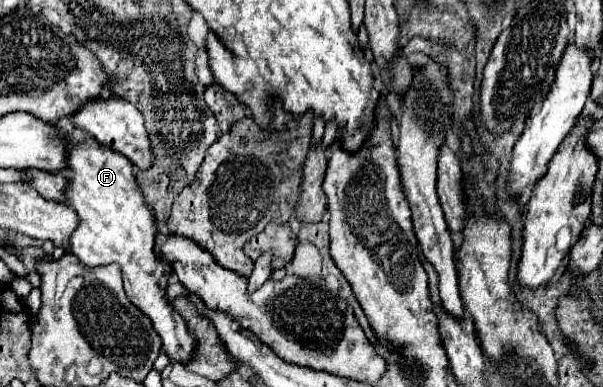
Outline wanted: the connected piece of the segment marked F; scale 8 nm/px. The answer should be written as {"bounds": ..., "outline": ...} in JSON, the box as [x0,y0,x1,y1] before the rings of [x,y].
{"bounds":[66,130,196,364],"outline":[[[74,130],[68,140],[68,170],[74,174],[70,188],[66,192],[68,206],[72,206],[80,218],[80,226],[70,238],[72,254],[84,266],[106,266],[120,264],[126,296],[142,310],[144,316],[152,320],[162,346],[172,364],[184,364],[192,358],[196,350],[196,340],[188,332],[186,320],[176,312],[166,298],[168,280],[172,276],[172,266],[156,256],[156,220],[152,208],[146,204],[144,196],[136,184],[134,170],[130,172],[128,158],[104,150],[92,136],[82,130]]]}

